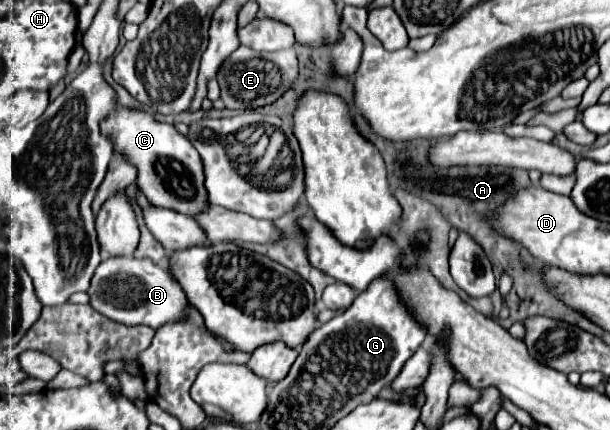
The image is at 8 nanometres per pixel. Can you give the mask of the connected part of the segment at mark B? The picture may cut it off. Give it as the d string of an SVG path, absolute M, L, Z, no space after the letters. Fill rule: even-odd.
M109 257L101 261L93 273L87 295L89 305L107 319L125 325L149 325L153 329L169 321L183 319L187 307L187 297L183 295L183 289L173 281L173 277L163 267L145 257Z

